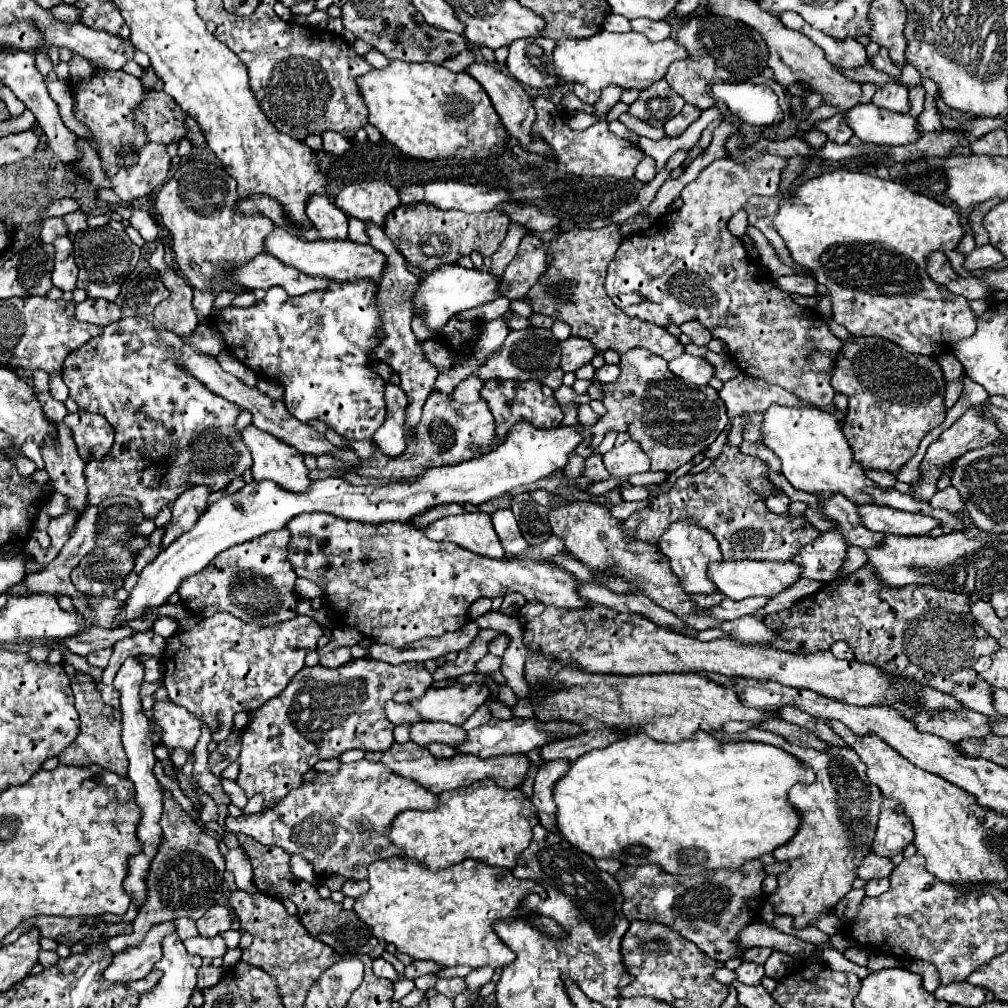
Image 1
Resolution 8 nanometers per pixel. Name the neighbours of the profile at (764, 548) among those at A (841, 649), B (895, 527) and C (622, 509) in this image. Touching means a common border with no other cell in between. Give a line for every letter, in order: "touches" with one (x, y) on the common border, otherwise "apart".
A: apart
B: apart
C: touches (636, 511)

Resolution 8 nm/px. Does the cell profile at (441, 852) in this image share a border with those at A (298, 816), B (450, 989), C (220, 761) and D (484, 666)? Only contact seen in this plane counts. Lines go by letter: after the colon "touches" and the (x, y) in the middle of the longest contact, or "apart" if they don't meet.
A: touches (400, 813)
B: apart
C: apart
D: apart

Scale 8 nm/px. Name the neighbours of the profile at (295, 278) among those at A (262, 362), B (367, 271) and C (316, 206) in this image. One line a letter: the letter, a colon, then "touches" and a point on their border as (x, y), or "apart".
A: touches (301, 294)
B: touches (297, 268)
C: apart

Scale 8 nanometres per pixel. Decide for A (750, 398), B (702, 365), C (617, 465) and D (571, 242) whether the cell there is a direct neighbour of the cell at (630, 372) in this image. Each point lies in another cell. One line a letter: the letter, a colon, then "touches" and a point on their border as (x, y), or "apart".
A: touches (721, 399)
B: touches (683, 379)
C: touches (643, 451)
D: touches (649, 351)

